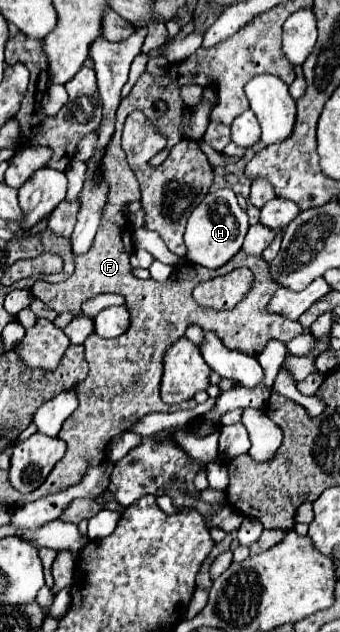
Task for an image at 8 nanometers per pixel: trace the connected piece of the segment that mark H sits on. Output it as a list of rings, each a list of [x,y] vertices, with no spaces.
[[[220,188],[204,196],[204,200],[192,210],[186,222],[184,242],[188,248],[188,260],[206,268],[220,268],[226,264],[242,246],[248,230],[248,216],[238,206],[236,192],[232,188]]]

